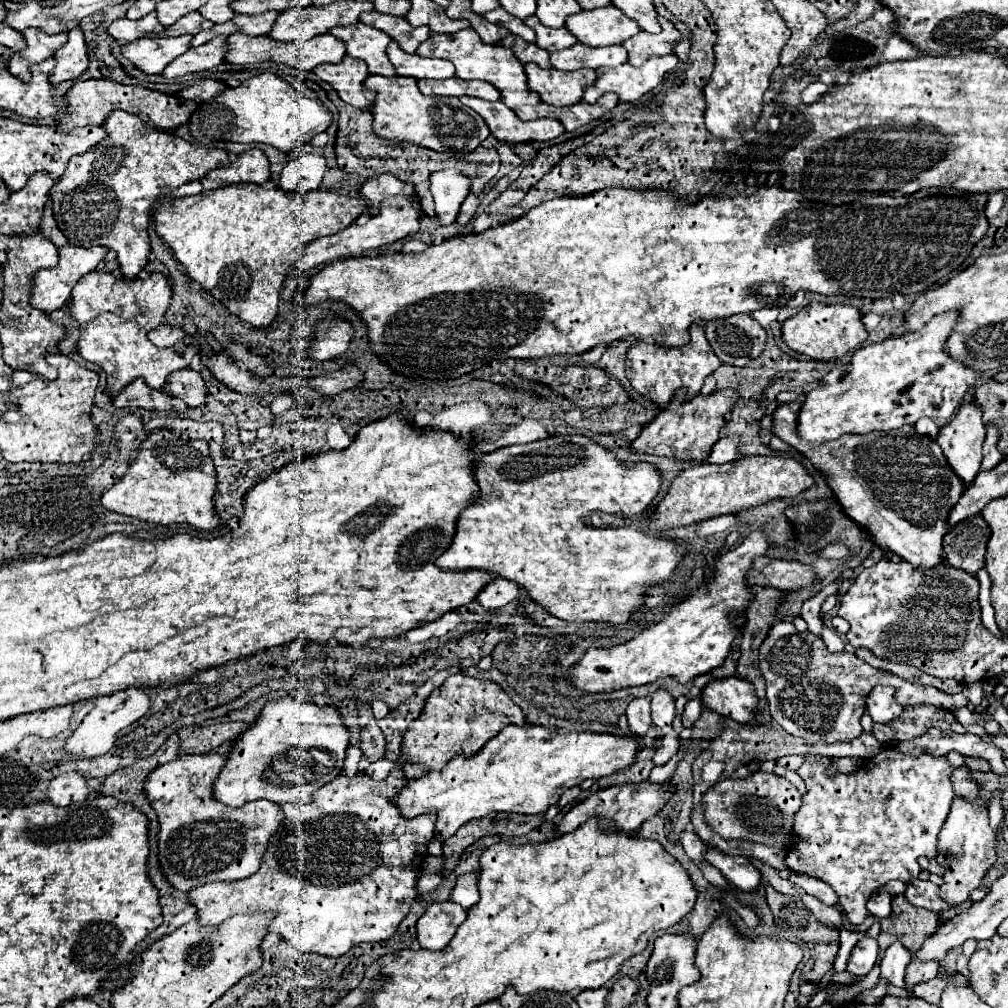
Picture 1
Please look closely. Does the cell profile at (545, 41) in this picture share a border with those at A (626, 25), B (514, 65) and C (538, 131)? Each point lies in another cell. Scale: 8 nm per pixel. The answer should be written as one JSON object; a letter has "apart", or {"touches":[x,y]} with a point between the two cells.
{"A":{"touches":[570,33]},"B":"apart","C":"apart"}

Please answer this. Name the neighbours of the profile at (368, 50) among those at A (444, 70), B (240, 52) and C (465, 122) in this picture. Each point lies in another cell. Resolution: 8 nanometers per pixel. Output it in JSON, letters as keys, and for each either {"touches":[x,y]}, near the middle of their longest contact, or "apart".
{"A":{"touches":[388,57]},"B":{"touches":[339,40]},"C":{"touches":[382,75]}}

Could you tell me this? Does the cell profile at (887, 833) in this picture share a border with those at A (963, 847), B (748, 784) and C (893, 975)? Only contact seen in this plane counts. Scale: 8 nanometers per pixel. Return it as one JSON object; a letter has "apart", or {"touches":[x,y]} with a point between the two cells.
{"A":{"touches":[942,826]},"B":{"touches":[793,823]},"C":"apart"}

